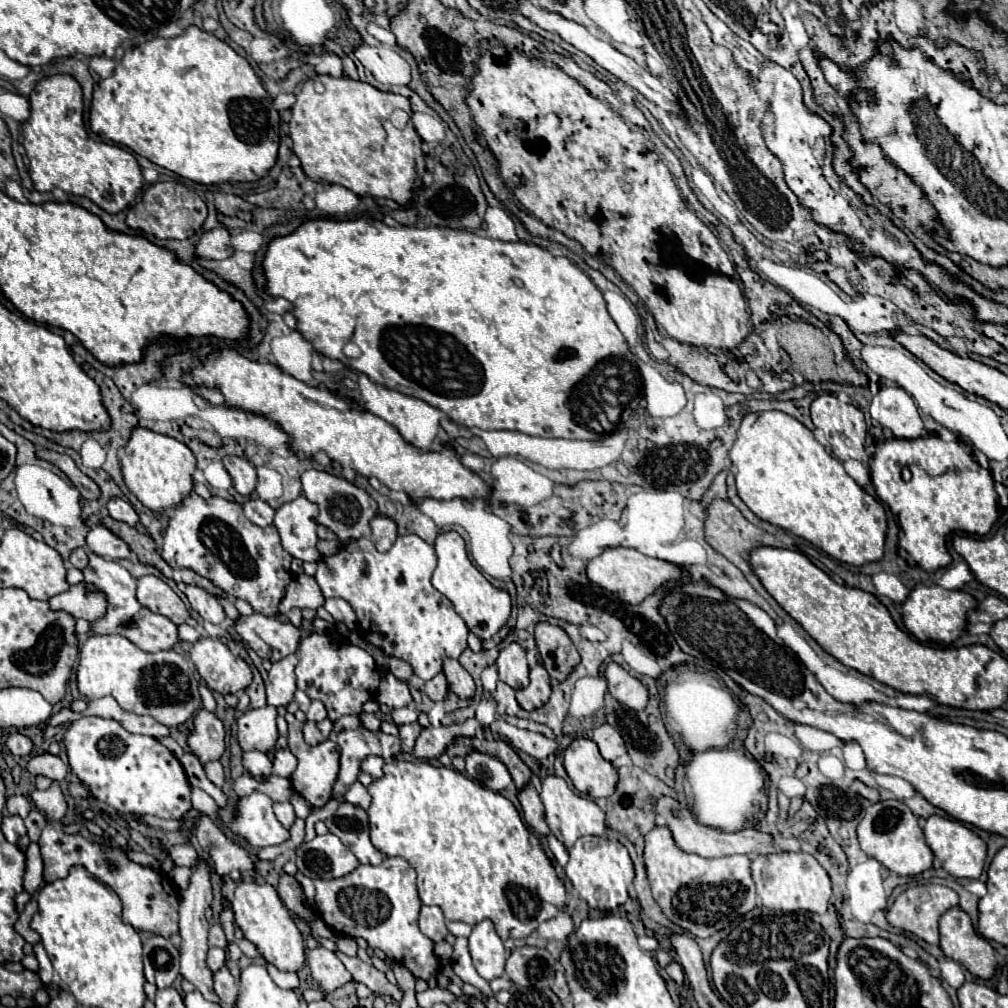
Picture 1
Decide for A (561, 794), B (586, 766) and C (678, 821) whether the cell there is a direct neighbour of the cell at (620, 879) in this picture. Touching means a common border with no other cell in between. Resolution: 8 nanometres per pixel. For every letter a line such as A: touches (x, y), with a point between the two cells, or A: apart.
A: touches (585, 836)
B: apart
C: apart

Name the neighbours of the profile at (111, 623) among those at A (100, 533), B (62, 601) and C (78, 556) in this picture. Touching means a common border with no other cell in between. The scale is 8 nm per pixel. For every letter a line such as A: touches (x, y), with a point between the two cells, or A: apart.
A: touches (98, 555)
B: touches (104, 598)
C: touches (87, 562)

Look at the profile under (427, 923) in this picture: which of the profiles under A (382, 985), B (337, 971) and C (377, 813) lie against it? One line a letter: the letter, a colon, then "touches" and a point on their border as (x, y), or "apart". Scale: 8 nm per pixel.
A: apart
B: apart
C: touches (439, 907)

